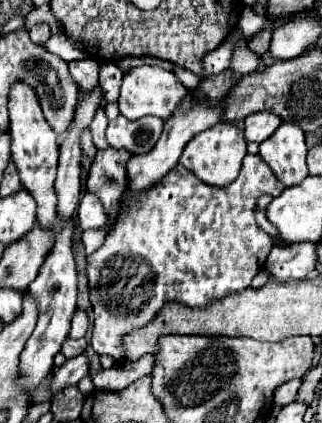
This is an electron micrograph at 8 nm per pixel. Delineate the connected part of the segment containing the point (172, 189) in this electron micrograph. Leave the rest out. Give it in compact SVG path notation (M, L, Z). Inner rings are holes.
M246 154L238 178L224 188L212 188L200 182L190 170L178 164L156 188L148 194L132 200L126 208L128 220L116 224L106 236L104 244L88 256L88 282L90 282L90 300L94 306L94 350L102 356L112 356L114 360L124 358L124 336L132 334L138 328L144 328L158 316L166 302L180 302L190 308L204 308L212 300L222 300L228 294L250 288L252 278L264 268L268 252L274 246L274 240L258 228L254 218L256 202L262 194L280 196L284 184L276 180L272 170L264 164L258 154Z

